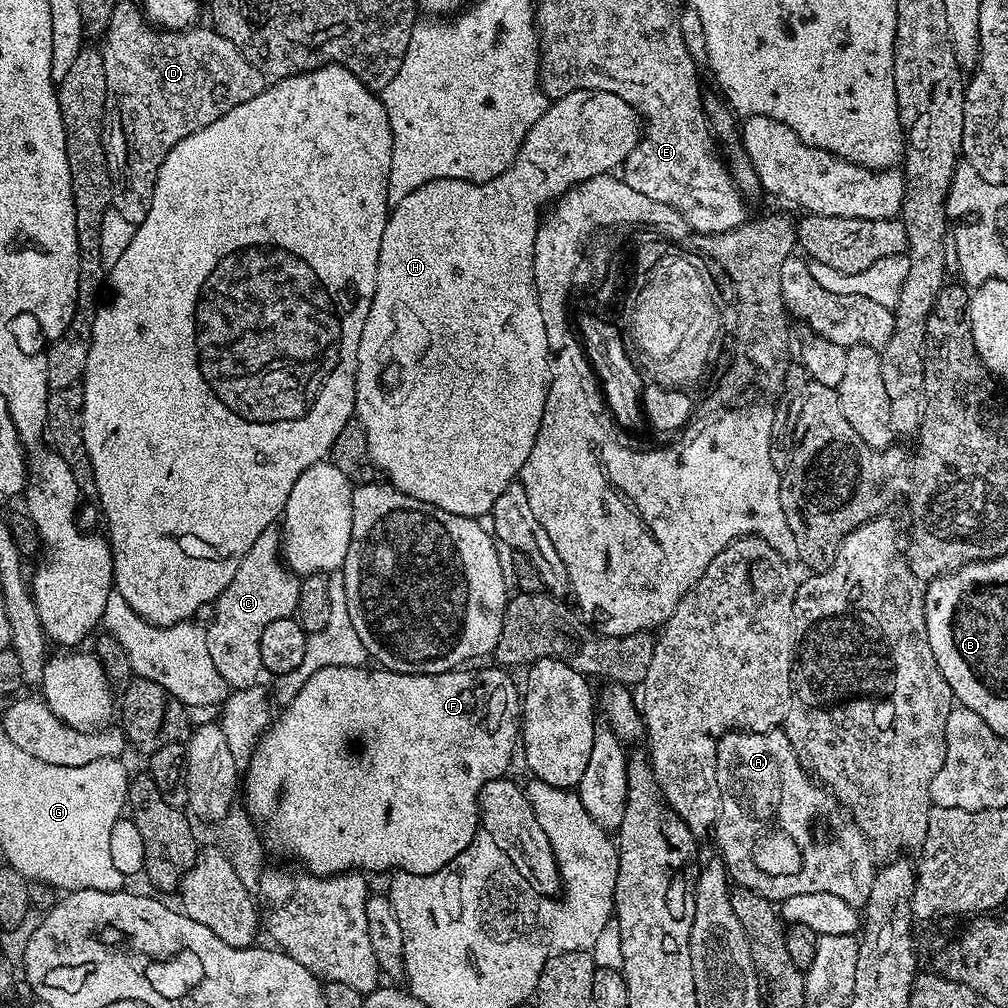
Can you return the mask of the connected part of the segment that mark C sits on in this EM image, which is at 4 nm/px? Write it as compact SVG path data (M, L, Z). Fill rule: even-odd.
M273 526L262 530L254 546L246 552L246 558L242 558L242 566L238 566L238 574L234 574L230 586L214 601L212 625L206 628L210 656L229 689L249 688L261 679L262 630L270 622L278 622L278 618L292 616L297 611L301 581L282 555L281 529Z

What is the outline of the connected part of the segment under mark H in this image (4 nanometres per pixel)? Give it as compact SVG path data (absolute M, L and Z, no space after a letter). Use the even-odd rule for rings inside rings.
M574 90L549 103L542 118L538 118L530 134L526 134L512 165L498 174L498 178L481 184L454 178L431 180L406 194L402 202L391 205L386 230L382 230L382 246L378 250L374 298L358 342L354 416L366 430L366 442L370 446L373 462L386 477L387 483L402 490L402 494L410 494L410 498L418 498L418 502L438 506L438 510L446 510L450 514L484 518L491 513L499 495L519 477L522 466L526 466L526 458L530 458L530 450L534 450L534 438L538 438L538 430L542 426L549 381L546 322L542 322L542 306L538 306L538 290L534 282L534 238L542 223L540 211L548 203L551 205L559 201L577 184L595 176L607 176L619 169L634 146L638 146L641 135L642 117L633 104L626 102L626 98L618 98L618 94L610 94L606 90Z

